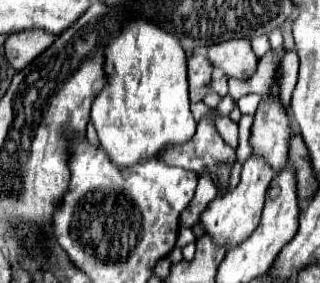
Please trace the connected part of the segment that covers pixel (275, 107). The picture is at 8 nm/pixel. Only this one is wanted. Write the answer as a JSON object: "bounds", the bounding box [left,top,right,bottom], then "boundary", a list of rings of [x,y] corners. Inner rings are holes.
{"bounds":[251,76,293,172],"boundary":[[[279,76],[271,90],[263,96],[255,122],[251,128],[251,146],[255,154],[261,154],[275,172],[283,170],[287,164],[289,136],[293,136],[293,126],[287,110],[281,104]]]}

